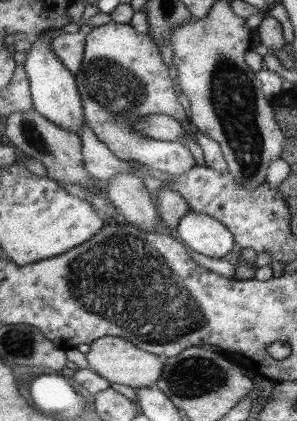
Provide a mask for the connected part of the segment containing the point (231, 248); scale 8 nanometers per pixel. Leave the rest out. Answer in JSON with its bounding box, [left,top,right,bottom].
[173,213,237,258]

